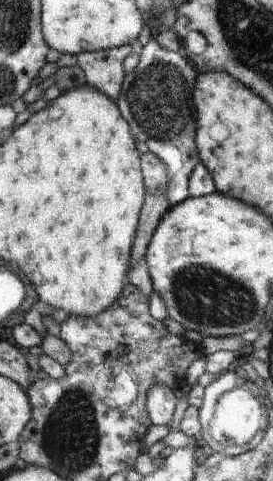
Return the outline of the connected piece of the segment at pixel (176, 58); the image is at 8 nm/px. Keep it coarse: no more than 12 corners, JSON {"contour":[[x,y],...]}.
{"contour":[[152,39],[115,101],[167,167],[170,206],[191,196],[198,76]]}

